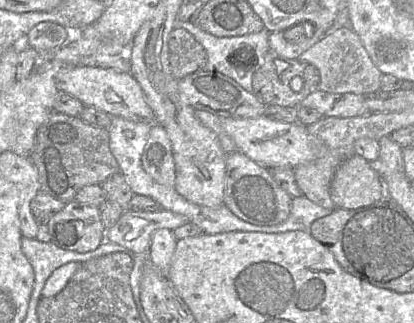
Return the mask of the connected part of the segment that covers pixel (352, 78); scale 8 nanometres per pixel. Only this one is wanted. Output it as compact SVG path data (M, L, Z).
M349 25L331 31L303 52L298 59L318 68L320 72L319 90L364 95L380 90L383 73L373 63L359 35Z

